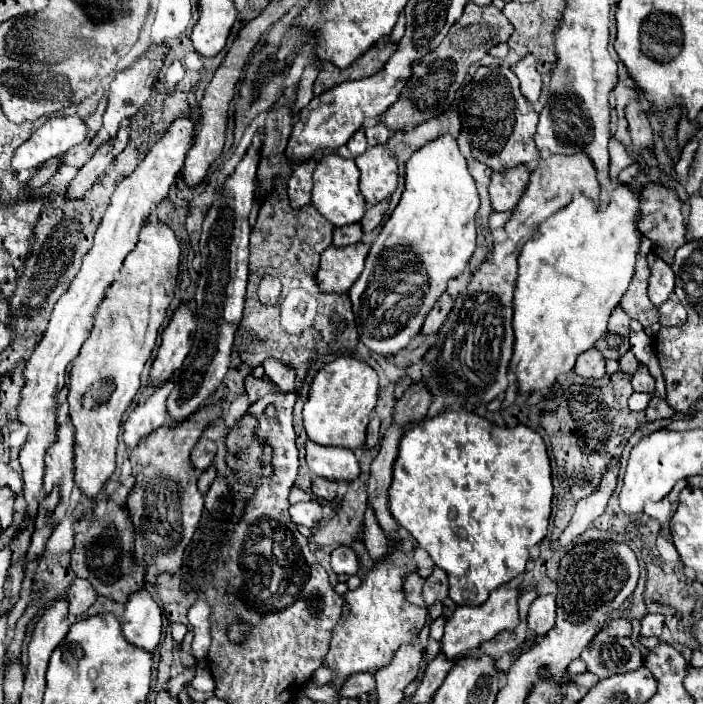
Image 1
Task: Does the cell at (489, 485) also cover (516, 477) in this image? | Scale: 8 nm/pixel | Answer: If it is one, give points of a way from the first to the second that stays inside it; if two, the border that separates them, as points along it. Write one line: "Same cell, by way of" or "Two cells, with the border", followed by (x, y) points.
Same cell, by way of (511, 473)

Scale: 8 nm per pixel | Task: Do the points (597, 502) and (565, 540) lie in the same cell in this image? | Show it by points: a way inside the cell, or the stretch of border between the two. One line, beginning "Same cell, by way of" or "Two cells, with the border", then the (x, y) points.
Same cell, by way of (579, 522)

